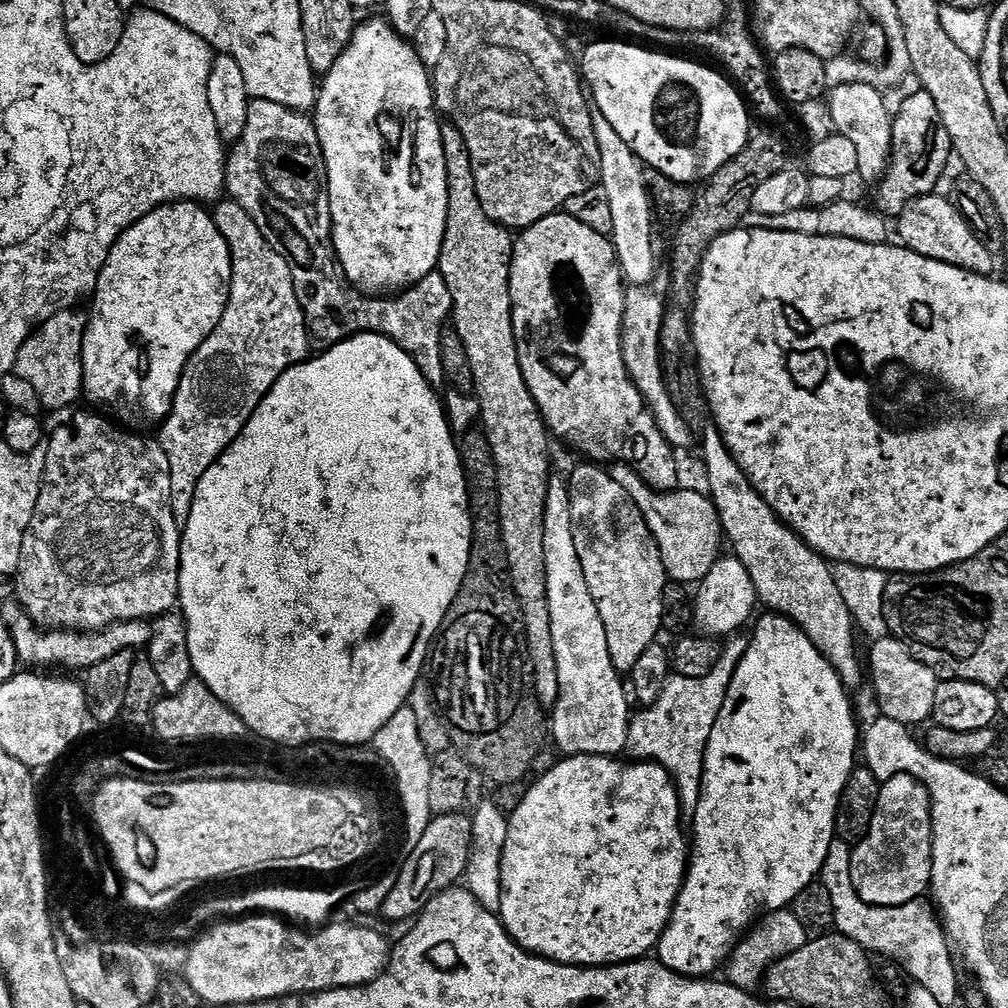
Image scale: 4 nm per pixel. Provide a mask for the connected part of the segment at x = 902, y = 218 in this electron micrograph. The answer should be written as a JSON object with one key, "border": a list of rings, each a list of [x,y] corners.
{"border":[[[935,195],[920,196],[900,213],[898,223],[900,223],[899,243],[910,251],[931,260],[946,262],[950,266],[958,266],[979,276],[993,275],[992,267],[995,266],[996,260],[992,257],[990,250],[992,248],[968,224],[967,218],[951,199]]]}

